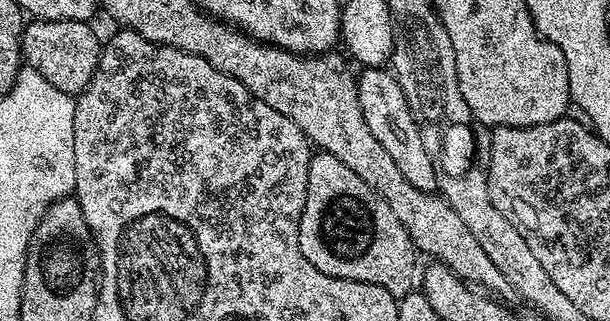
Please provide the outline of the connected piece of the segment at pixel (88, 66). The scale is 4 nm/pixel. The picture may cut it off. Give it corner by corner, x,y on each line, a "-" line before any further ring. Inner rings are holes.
37,19
23,28
23,62
32,67
49,85
57,85
69,96
77,97
89,85
93,73
99,67
101,39
95,36
90,22
49,21

